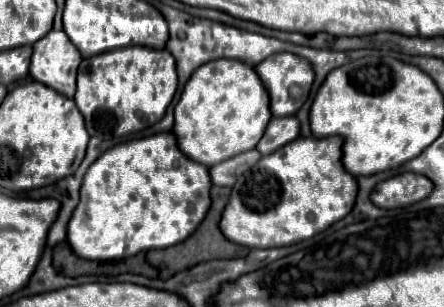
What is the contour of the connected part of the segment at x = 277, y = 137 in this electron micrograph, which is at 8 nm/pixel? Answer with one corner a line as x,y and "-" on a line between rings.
273,117
265,129
265,135
257,143
257,151
261,155
269,155
297,137
299,137
299,119
297,117

